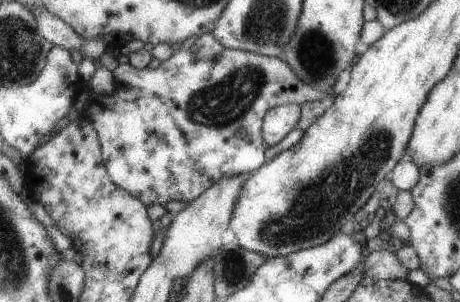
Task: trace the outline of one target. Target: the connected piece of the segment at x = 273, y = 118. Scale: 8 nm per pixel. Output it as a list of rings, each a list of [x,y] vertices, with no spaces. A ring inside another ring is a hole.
[[[281,104],[269,108],[262,119],[262,140],[266,147],[278,144],[295,127],[300,116],[297,104]]]

